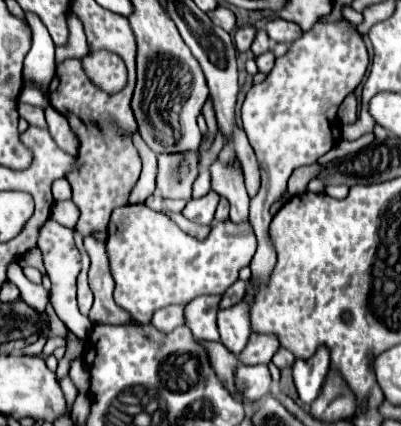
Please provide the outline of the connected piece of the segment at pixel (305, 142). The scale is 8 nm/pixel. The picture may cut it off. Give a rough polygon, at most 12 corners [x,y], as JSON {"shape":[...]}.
{"shape":[[317,22],[251,86],[241,122],[261,170],[251,272],[277,258],[269,206],[341,138],[369,52]]}

